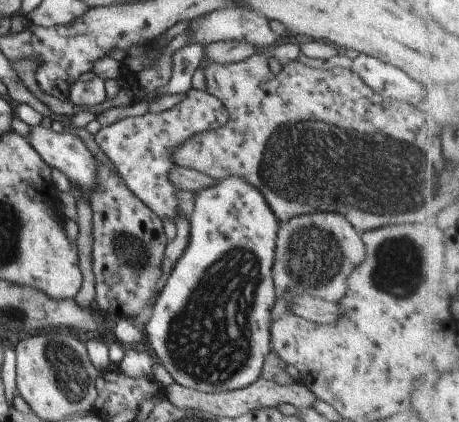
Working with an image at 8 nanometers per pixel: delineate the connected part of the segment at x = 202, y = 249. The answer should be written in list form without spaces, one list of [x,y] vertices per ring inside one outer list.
[[[226,176],[226,178],[214,179],[212,186],[200,190],[200,192],[192,192],[193,201],[189,204],[187,221],[189,224],[189,233],[187,245],[182,255],[176,260],[172,266],[172,270],[161,283],[162,287],[155,297],[152,305],[150,318],[146,322],[143,333],[148,340],[156,358],[160,360],[160,364],[164,370],[170,374],[172,380],[196,392],[217,393],[230,392],[231,390],[240,390],[250,386],[252,382],[256,382],[260,378],[264,356],[269,353],[268,341],[270,338],[270,309],[274,302],[274,284],[272,282],[272,254],[274,254],[274,234],[276,234],[276,218],[274,214],[268,210],[268,202],[264,202],[264,196],[260,194],[260,190],[256,190],[256,186],[250,186],[244,178],[240,176]]]

